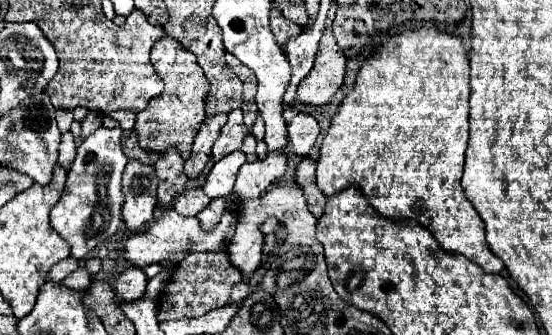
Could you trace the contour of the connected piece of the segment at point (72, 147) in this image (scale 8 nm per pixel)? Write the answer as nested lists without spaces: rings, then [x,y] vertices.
[[[65,133],[61,137],[61,145],[59,145],[59,165],[69,169],[71,163],[75,161],[75,153],[77,153],[77,145],[71,133]]]

